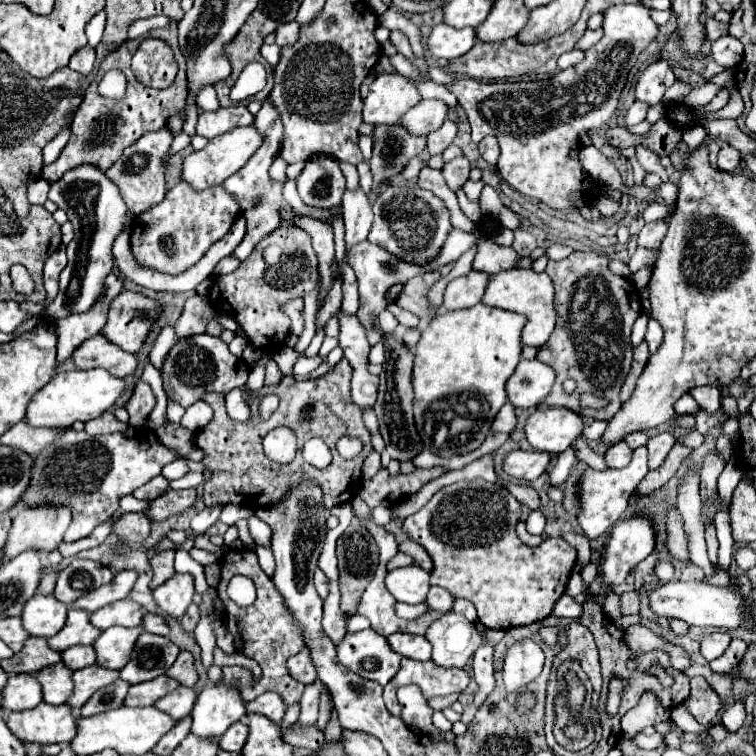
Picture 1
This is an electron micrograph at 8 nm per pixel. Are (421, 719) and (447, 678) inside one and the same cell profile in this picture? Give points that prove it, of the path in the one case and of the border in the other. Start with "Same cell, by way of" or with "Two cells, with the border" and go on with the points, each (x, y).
Two cells, with the border (400, 718), (401, 705), (399, 705), (398, 702), (397, 691), (402, 686), (407, 686), (410, 684), (416, 685), (423, 692), (425, 699), (428, 700)

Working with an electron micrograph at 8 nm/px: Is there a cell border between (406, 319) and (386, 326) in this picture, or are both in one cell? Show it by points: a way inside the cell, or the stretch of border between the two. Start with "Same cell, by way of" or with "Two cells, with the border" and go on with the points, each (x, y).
Two cells, with the border (386, 310), (389, 310), (395, 316), (395, 319), (397, 319), (398, 321), (399, 329)

